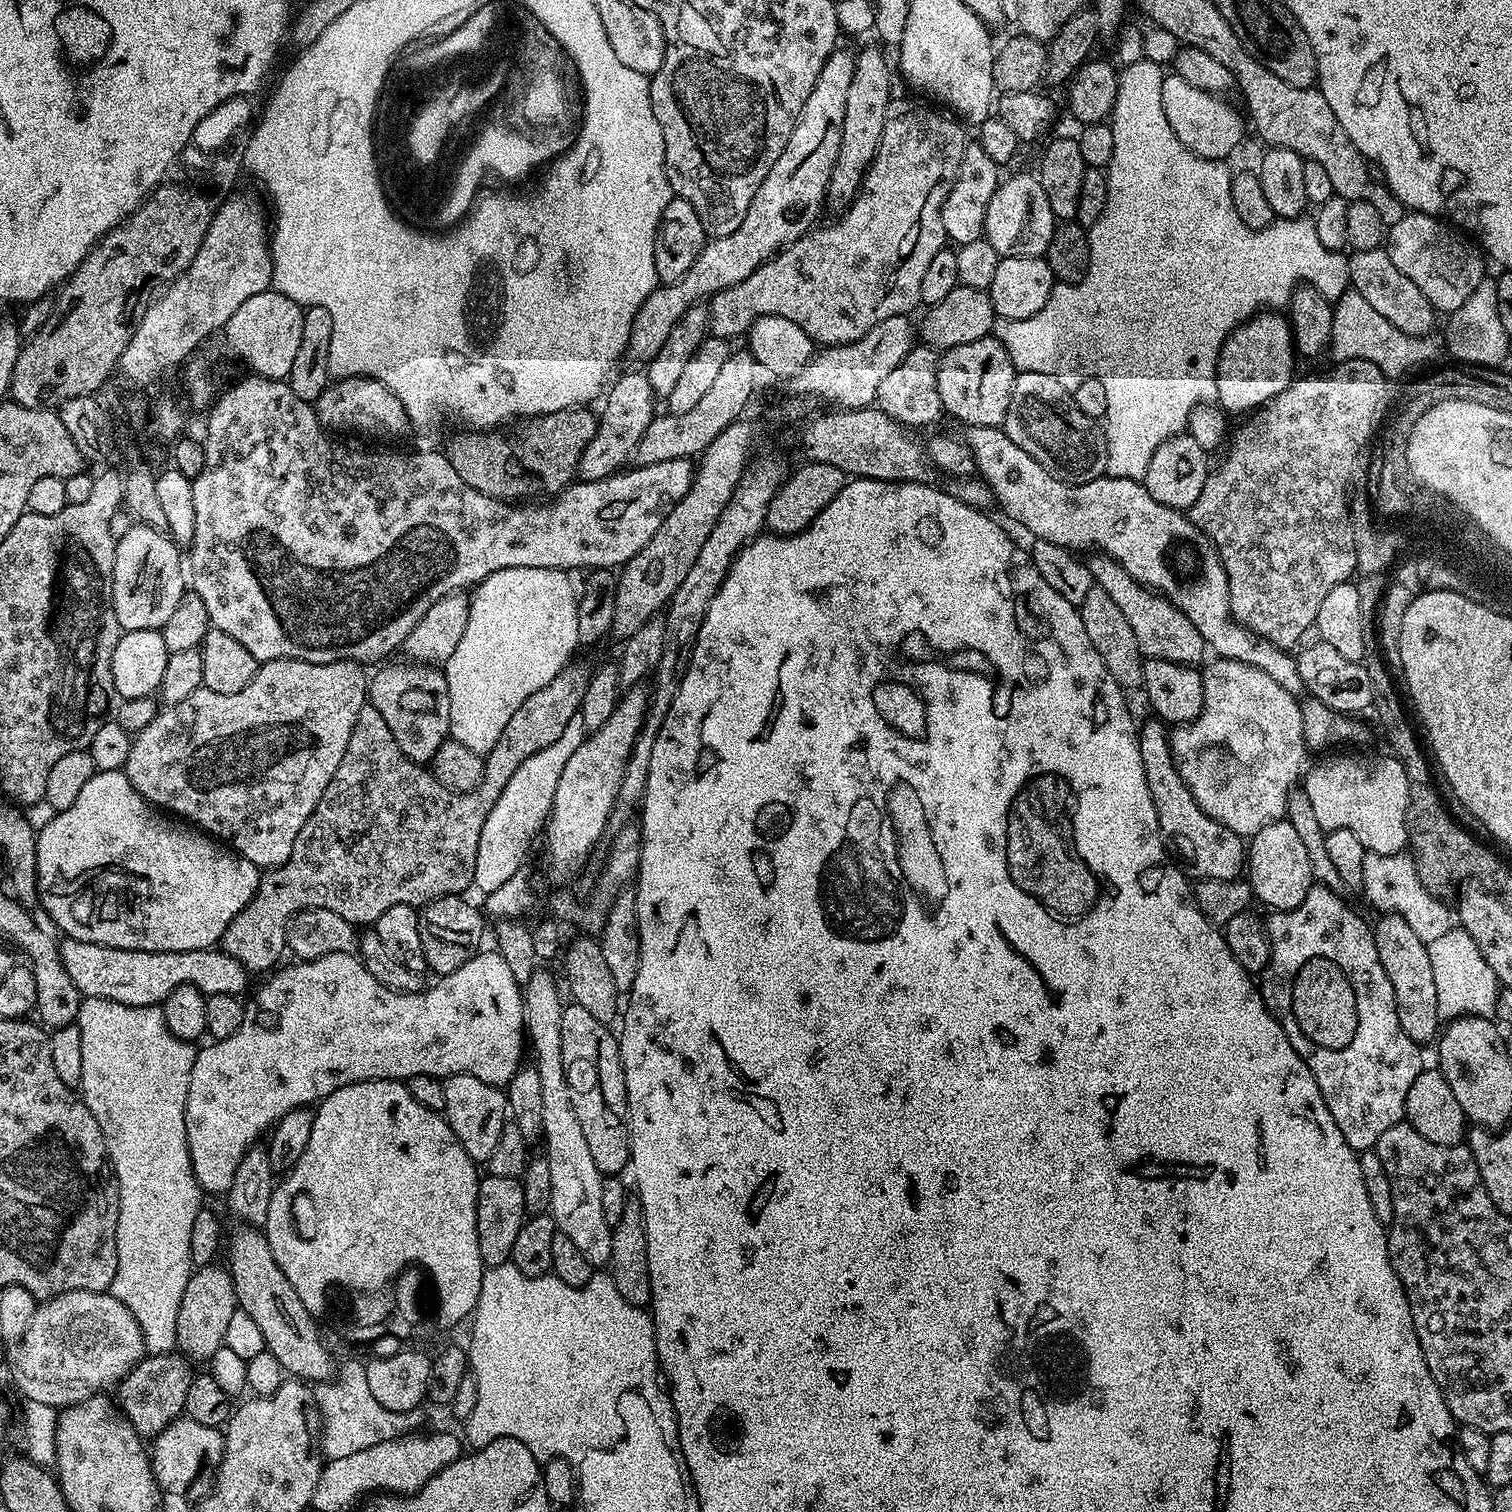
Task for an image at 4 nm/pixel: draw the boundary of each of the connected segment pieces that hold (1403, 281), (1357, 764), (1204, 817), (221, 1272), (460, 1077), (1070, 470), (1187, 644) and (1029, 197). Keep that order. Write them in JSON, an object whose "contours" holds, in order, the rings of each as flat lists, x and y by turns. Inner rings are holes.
{"contours":[[[1383,247,1352,252,1348,256,1348,269,1351,287,1403,334,1427,336,1433,331,1431,328,1438,317,1437,309,1433,308,1426,294,1422,294,1422,290,1418,290,1418,286,1414,286,1414,282,1410,282,1410,278,1406,278,1398,266,1394,266]],[[1328,754,1325,760,1320,760,1316,765,1309,767,1302,776,1302,789,1306,797,1310,798,1311,808,1313,808,1315,817,1324,833,1333,832,1334,830,1350,830,1356,837,1362,841,1362,846,1369,852,1374,854,1390,854,1393,856,1395,852,1404,852,1410,844,1410,833,1408,830,1408,779,1406,778,1406,770,1402,766,1402,762,1396,759,1395,755,1388,756,1336,756,1340,754]],[[1159,718,1151,719,1139,725,1138,735,1142,770,1146,770,1146,786,1150,786,1150,798,1158,814,1160,832,1170,845,1171,851,1182,861,1183,867,1193,877,1196,875,1197,881,1237,879,1246,868,1245,841,1238,834,1234,834,1234,830,1210,818,1210,814,1206,814,1202,806,1198,806,1194,794,1190,794,1186,782,1182,782,1182,774,1178,774,1176,769,1169,725]],[[213,1262,204,1268,196,1268,182,1294,176,1327,176,1348,192,1362,206,1362,214,1354,214,1350,225,1347,224,1339,230,1318,234,1317,238,1309,232,1275,227,1267,220,1265,219,1268,218,1265,219,1263]],[[463,1072,444,1080,446,1090,446,1106,443,1115,454,1130,458,1142,477,1162,487,1162,490,1154,494,1154,494,1146,498,1146,498,1138,502,1134,506,1117,509,1115,507,1095,497,1085,482,1082,482,1078,474,1078]],[[1017,371,1014,390,1010,394,1010,406,1006,410,1002,427,1010,438,1010,442,1022,446,1022,450,1026,450,1026,454,1030,454,1034,462,1050,470,1050,474,1054,474,1054,478,1062,482,1085,484,1107,473,1108,443,1104,437,1103,427,1086,414,1082,414,1082,410,1078,410,1071,391,1056,376]],[[1103,554,1093,555,1093,560,1087,561,1088,569,1092,571,1095,587,1106,590,1111,600,1118,605,1118,610,1126,614,1130,622,1130,630,1134,630,1134,638,1138,638,1140,653,1150,660,1165,660,1175,664,1189,666,1199,665,1200,659,1206,652,1206,645,1202,634,1198,634,1198,626,1186,618,1168,599,1159,592,1137,582,1117,560,1112,560]],[[1033,173,1018,174,1010,179,1003,179,996,188,992,204,987,208,985,239,988,239,1002,258,1041,256,1048,251,1057,223,1039,177]]]}

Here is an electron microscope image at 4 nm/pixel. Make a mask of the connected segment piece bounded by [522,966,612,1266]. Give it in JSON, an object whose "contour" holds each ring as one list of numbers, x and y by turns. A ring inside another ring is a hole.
{"contour":[[537,967,535,972,530,974,530,978,522,986,524,997,524,1027,526,1029,526,1040,530,1045,530,1052,536,1055,534,1066,542,1078,542,1122,544,1123,544,1135,542,1137,543,1151,549,1160,551,1173,551,1195,552,1204,550,1215,556,1220,556,1227,590,1262,593,1266,600,1264,607,1265,612,1259,612,1228,606,1222,606,1217,602,1215,602,1182,605,1177,594,1166,594,1157,590,1155,590,1150,586,1146,586,1137,582,1134,582,1125,578,1122,578,1114,574,1114,574,1106,570,1102,570,1086,566,1082,566,1070,562,1062,562,1014,564,1004,560,1000,562,988,556,985,556,980,547,972,547,967]]}

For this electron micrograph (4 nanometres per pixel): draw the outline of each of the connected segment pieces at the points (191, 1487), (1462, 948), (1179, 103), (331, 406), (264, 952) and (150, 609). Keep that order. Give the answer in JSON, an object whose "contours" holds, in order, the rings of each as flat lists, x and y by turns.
{"contours":[[[187,1418,169,1419,168,1425,150,1444,152,1473,161,1493,169,1497,185,1496,193,1502,203,1500,212,1491,212,1483,216,1480,216,1472,223,1457,223,1431,220,1428,202,1426,202,1422,194,1422]],[[1453,926,1442,938,1428,945,1430,966,1434,970,1434,986,1438,989,1438,1014,1441,1021,1457,1020,1459,1016,1491,1017,1496,1010,1496,995,1501,983,1494,970,1482,958,1482,950,1470,938,1470,934,1459,926]],[[1175,74,1165,75,1162,82,1162,110,1166,110,1166,122,1170,122,1170,130,1174,130,1174,134,1178,134,1178,142,1182,142,1182,146,1186,146,1191,152,1207,160,1228,158,1228,155,1239,146,1240,139,1244,136,1245,119,1243,122,1239,114,1224,100,1227,99,1221,98,1215,92,1198,90,1194,86,1190,86,1190,82,1186,82,1181,76]],[[350,376,329,383,328,389,314,401,316,416,333,433,357,432,360,436,400,436,409,431,408,415,388,387,367,376]],[[569,662,549,684,542,686,542,690,538,690,538,694,530,694,530,698,526,698,526,702,522,702,522,706,518,706,518,710,514,710,514,714,510,714,510,722,506,722,502,734,498,734,498,742,494,742,492,749,484,756,484,781,473,792,446,790,446,786,442,786,442,782,435,780,427,767,416,764,411,758,404,756,398,742,394,742,394,734,390,734,390,726,386,726,382,714,378,714,378,710,374,710,371,702,365,703,364,709,358,714,358,718,354,722,354,730,350,734,346,754,342,754,342,762,338,762,338,770,334,770,334,778,330,778,330,786,326,786,322,798,318,798,318,806,314,806,314,814,310,814,310,818,306,818,306,826,302,826,302,830,298,830,298,838,294,842,290,858,280,867,265,871,261,875,260,885,252,901,237,914,234,922,230,922,230,926,226,926,224,936,219,942,222,951,230,954,230,958,242,962,242,966,250,974,256,974,256,972,268,974,281,963,281,961,279,962,280,955,285,955,288,930,293,919,299,912,304,912,308,908,334,910,334,914,342,914,342,918,346,918,346,922,350,922,354,926,372,926,375,925,378,918,382,918,382,914,386,914,386,910,390,910,390,906,398,906,399,904,423,906,429,904,431,900,437,900,443,896,458,896,467,893,467,888,473,887,475,858,478,855,482,826,485,825,490,810,494,809,495,802,501,797,502,790,513,777,518,766,521,766,522,762,526,761,530,755,537,754,546,746,553,745,561,737,562,732,570,726,570,718,573,718,574,714,580,711,582,694,586,694,590,672,589,669,586,670,582,665,576,663]],[[136,522,116,542,114,574,112,575,112,605,124,632,157,630,170,618,178,598,186,590,186,568,180,565,181,549,171,536,161,529]]]}

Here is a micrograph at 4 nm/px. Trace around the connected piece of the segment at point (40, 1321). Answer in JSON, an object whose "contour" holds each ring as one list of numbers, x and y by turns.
{"contour":[[74,1290,43,1301,30,1318,30,1326,26,1326,24,1337,15,1341,11,1348,12,1380,17,1390,24,1395,23,1399,42,1402,42,1406,57,1410,103,1393,108,1390,104,1388,110,1387,112,1383,113,1387,146,1355,142,1330,134,1314,130,1314,130,1310,126,1310,126,1306,122,1306,122,1302,118,1302,111,1291]]}

